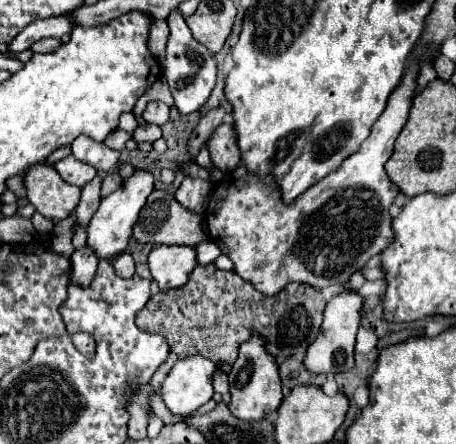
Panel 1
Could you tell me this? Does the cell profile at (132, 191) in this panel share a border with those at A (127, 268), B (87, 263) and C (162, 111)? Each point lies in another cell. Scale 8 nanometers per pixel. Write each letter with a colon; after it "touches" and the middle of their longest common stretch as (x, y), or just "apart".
A: touches (118, 255)
B: touches (93, 252)
C: apart

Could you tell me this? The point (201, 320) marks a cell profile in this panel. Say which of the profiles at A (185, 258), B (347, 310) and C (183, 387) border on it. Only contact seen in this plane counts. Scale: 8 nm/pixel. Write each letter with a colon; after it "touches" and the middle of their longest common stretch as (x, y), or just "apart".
A: touches (184, 283)
B: touches (319, 328)
C: touches (204, 356)

